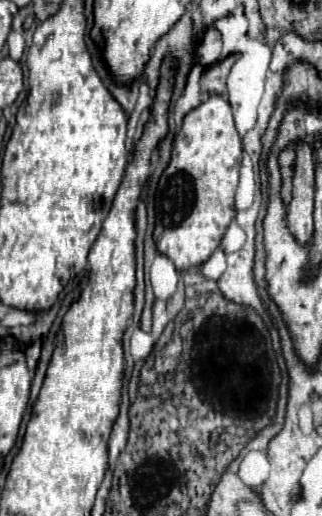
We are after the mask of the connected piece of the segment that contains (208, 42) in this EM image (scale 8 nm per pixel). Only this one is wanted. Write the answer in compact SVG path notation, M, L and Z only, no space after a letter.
M219 31L205 33L201 45L197 47L197 55L199 55L201 65L211 65L211 63L219 61L219 57L221 57L221 33Z

